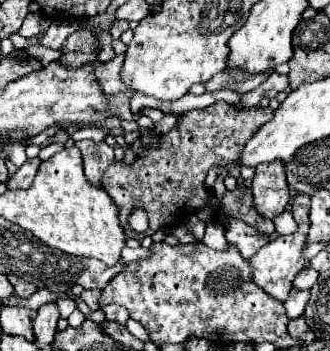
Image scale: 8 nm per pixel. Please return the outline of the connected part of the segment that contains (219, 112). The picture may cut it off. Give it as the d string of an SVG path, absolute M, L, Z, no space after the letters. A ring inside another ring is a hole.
M218 102L202 110L188 110L180 116L178 124L170 132L160 136L158 148L146 148L144 154L136 156L132 164L122 164L114 160L102 176L102 188L112 196L114 204L120 208L120 222L124 226L126 236L142 240L144 236L152 236L156 230L174 226L174 222L180 222L184 214L192 214L204 208L210 208L212 216L234 216L264 234L272 234L272 220L262 218L254 210L252 194L248 188L240 190L240 194L234 192L234 198L232 192L226 192L226 200L218 200L214 198L214 192L204 184L208 170L214 166L226 166L236 162L238 150L242 150L248 138L272 116L272 108L232 108L224 102ZM134 210L144 210L150 218L150 226L142 234L134 232L128 226L128 216Z

